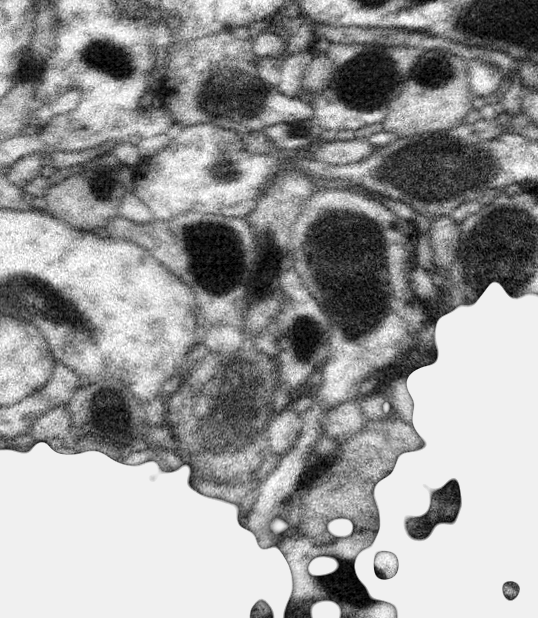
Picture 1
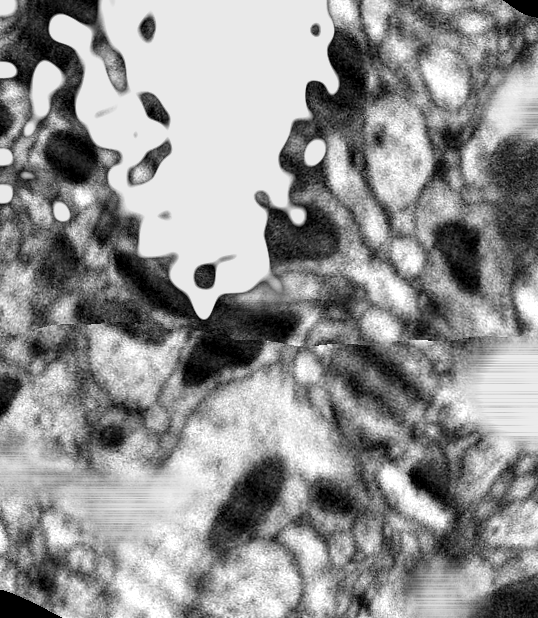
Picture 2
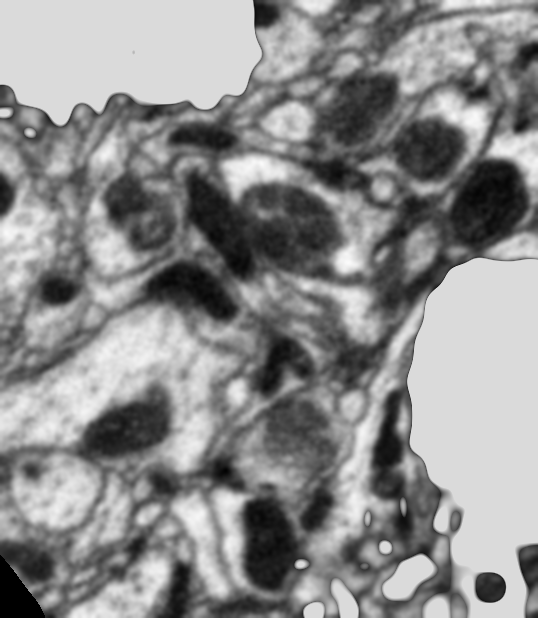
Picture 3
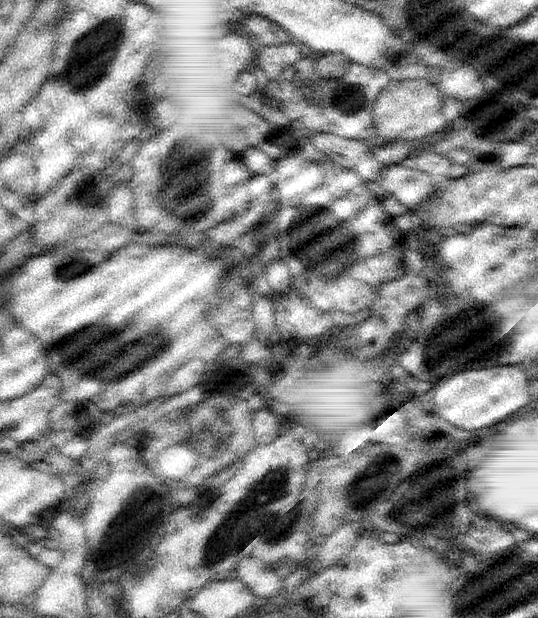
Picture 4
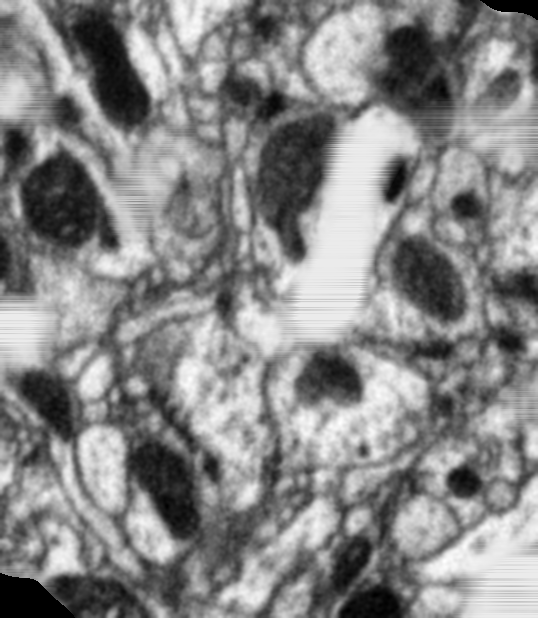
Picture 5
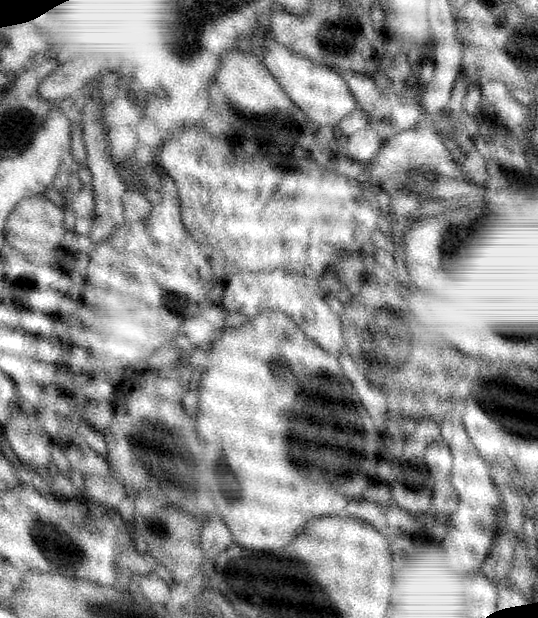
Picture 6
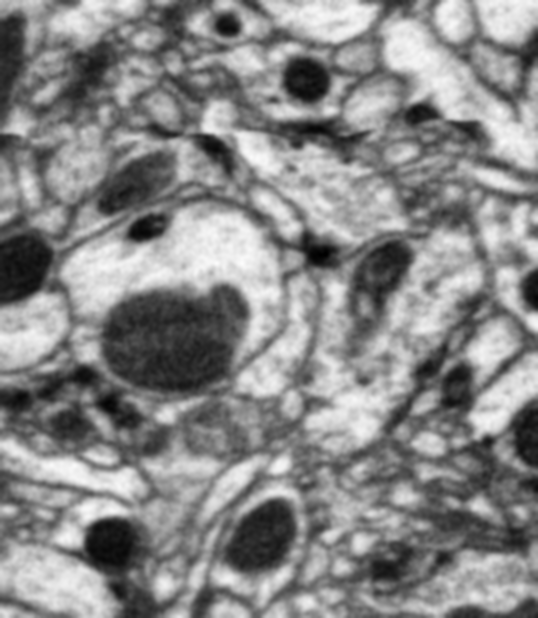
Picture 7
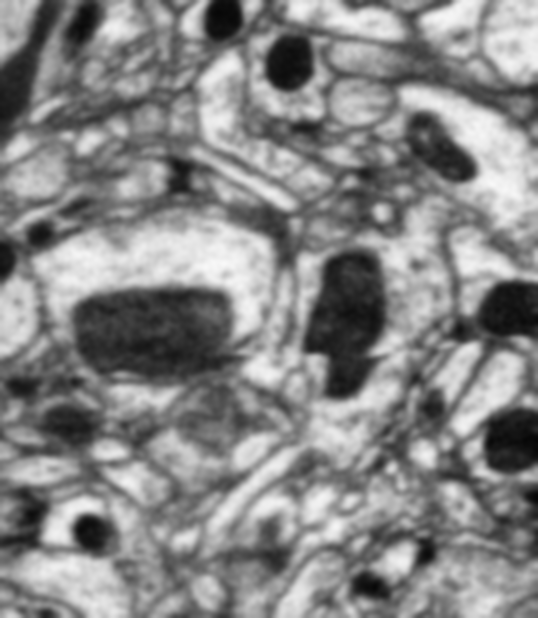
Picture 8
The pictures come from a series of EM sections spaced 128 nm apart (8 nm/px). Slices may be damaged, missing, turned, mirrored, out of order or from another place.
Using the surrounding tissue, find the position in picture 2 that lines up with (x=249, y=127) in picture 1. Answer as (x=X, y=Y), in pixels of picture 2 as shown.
(x=83, y=274)

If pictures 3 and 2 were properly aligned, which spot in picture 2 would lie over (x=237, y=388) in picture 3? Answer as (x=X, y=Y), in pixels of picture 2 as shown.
(x=307, y=375)

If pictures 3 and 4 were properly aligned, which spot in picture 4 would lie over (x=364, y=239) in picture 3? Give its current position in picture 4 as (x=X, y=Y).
(x=378, y=290)

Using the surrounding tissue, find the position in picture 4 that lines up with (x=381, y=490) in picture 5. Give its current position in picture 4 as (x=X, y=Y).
(x=383, y=157)

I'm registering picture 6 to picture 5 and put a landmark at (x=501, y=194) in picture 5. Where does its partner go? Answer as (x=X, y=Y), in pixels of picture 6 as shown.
(x=145, y=557)

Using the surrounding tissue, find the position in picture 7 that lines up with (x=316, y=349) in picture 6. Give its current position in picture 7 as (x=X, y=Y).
(x=240, y=360)

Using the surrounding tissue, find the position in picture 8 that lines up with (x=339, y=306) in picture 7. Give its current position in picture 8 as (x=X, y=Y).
(x=320, y=296)

